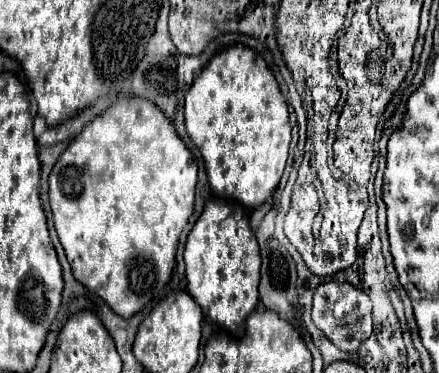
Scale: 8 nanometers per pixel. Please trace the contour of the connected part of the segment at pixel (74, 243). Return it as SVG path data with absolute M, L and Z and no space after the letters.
M137 96L119 98L95 120L85 124L59 156L49 176L51 214L75 280L103 298L115 314L123 318L137 314L171 278L177 240L193 214L195 184L197 162L193 162L193 154L167 116L149 100Z

